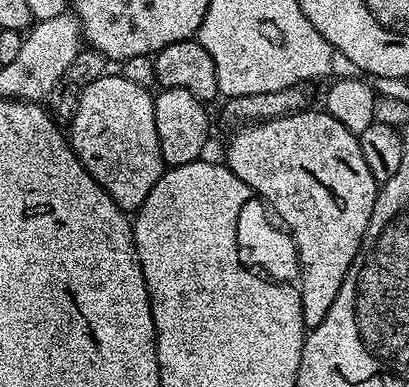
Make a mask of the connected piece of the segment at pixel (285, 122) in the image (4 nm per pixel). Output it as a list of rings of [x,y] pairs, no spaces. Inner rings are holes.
[[[305,109],[294,115],[284,115],[281,119],[252,121],[228,143],[226,166],[233,171],[252,190],[253,196],[259,197],[270,208],[271,214],[286,228],[296,243],[300,261],[298,290],[302,301],[302,317],[305,328],[318,326],[330,313],[338,289],[358,253],[361,241],[374,209],[378,184],[374,173],[362,158],[362,149],[357,136],[334,121],[323,109]]]

